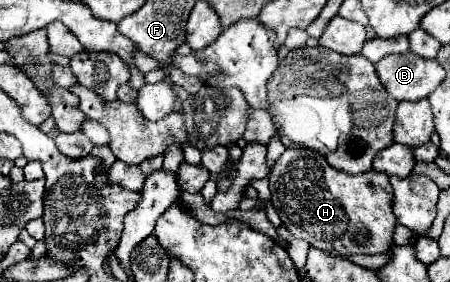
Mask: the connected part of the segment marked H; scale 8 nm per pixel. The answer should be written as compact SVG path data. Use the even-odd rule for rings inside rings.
M285 149L285 153L275 161L269 173L271 185L271 205L281 217L283 225L299 239L305 239L311 247L321 251L337 251L339 255L377 255L385 253L393 245L395 215L391 209L391 183L381 171L367 171L349 175L345 171L333 169L325 157L313 153L311 149Z

